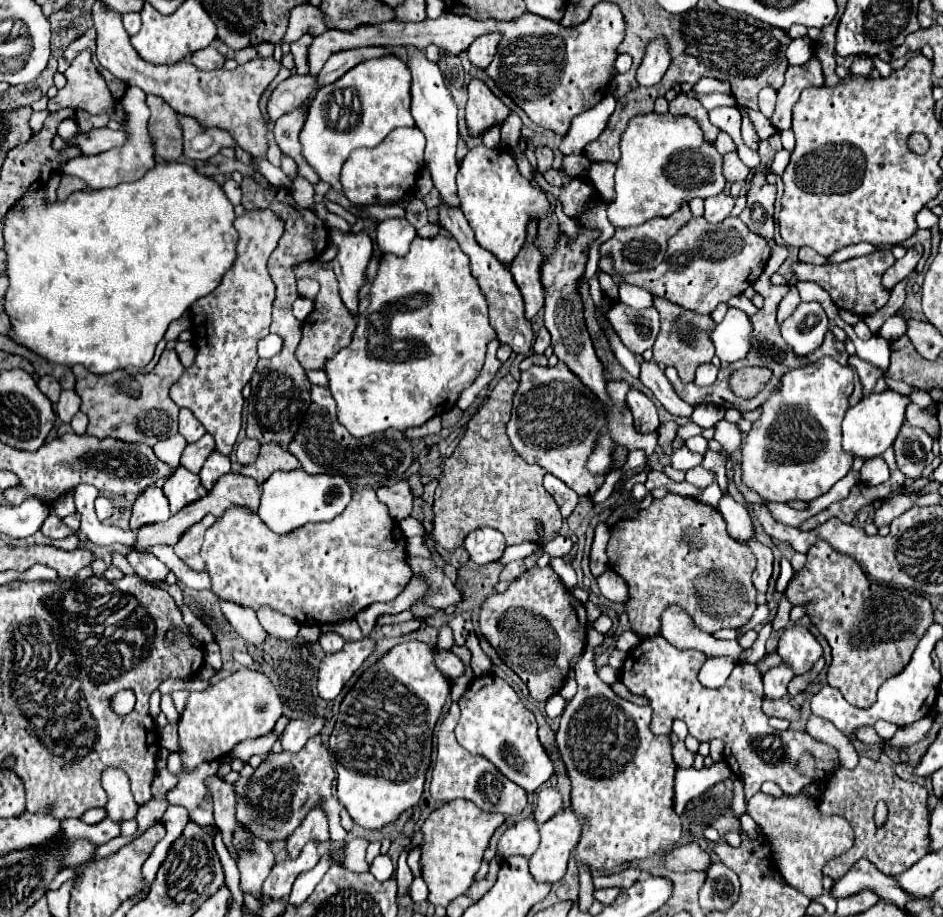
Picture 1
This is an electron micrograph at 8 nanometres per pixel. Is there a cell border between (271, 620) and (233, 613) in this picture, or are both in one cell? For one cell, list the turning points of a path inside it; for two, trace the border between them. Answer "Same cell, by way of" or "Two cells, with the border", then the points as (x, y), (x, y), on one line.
Two cells, with the border (256, 612), (256, 615), (258, 616), (258, 621), (260, 621), (262, 627), (264, 627), (264, 629), (268, 631), (269, 636)

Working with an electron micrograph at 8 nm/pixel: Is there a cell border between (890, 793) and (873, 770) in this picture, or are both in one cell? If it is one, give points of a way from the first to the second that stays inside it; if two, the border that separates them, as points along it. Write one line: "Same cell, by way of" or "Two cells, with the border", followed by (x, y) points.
Same cell, by way of (880, 781)

